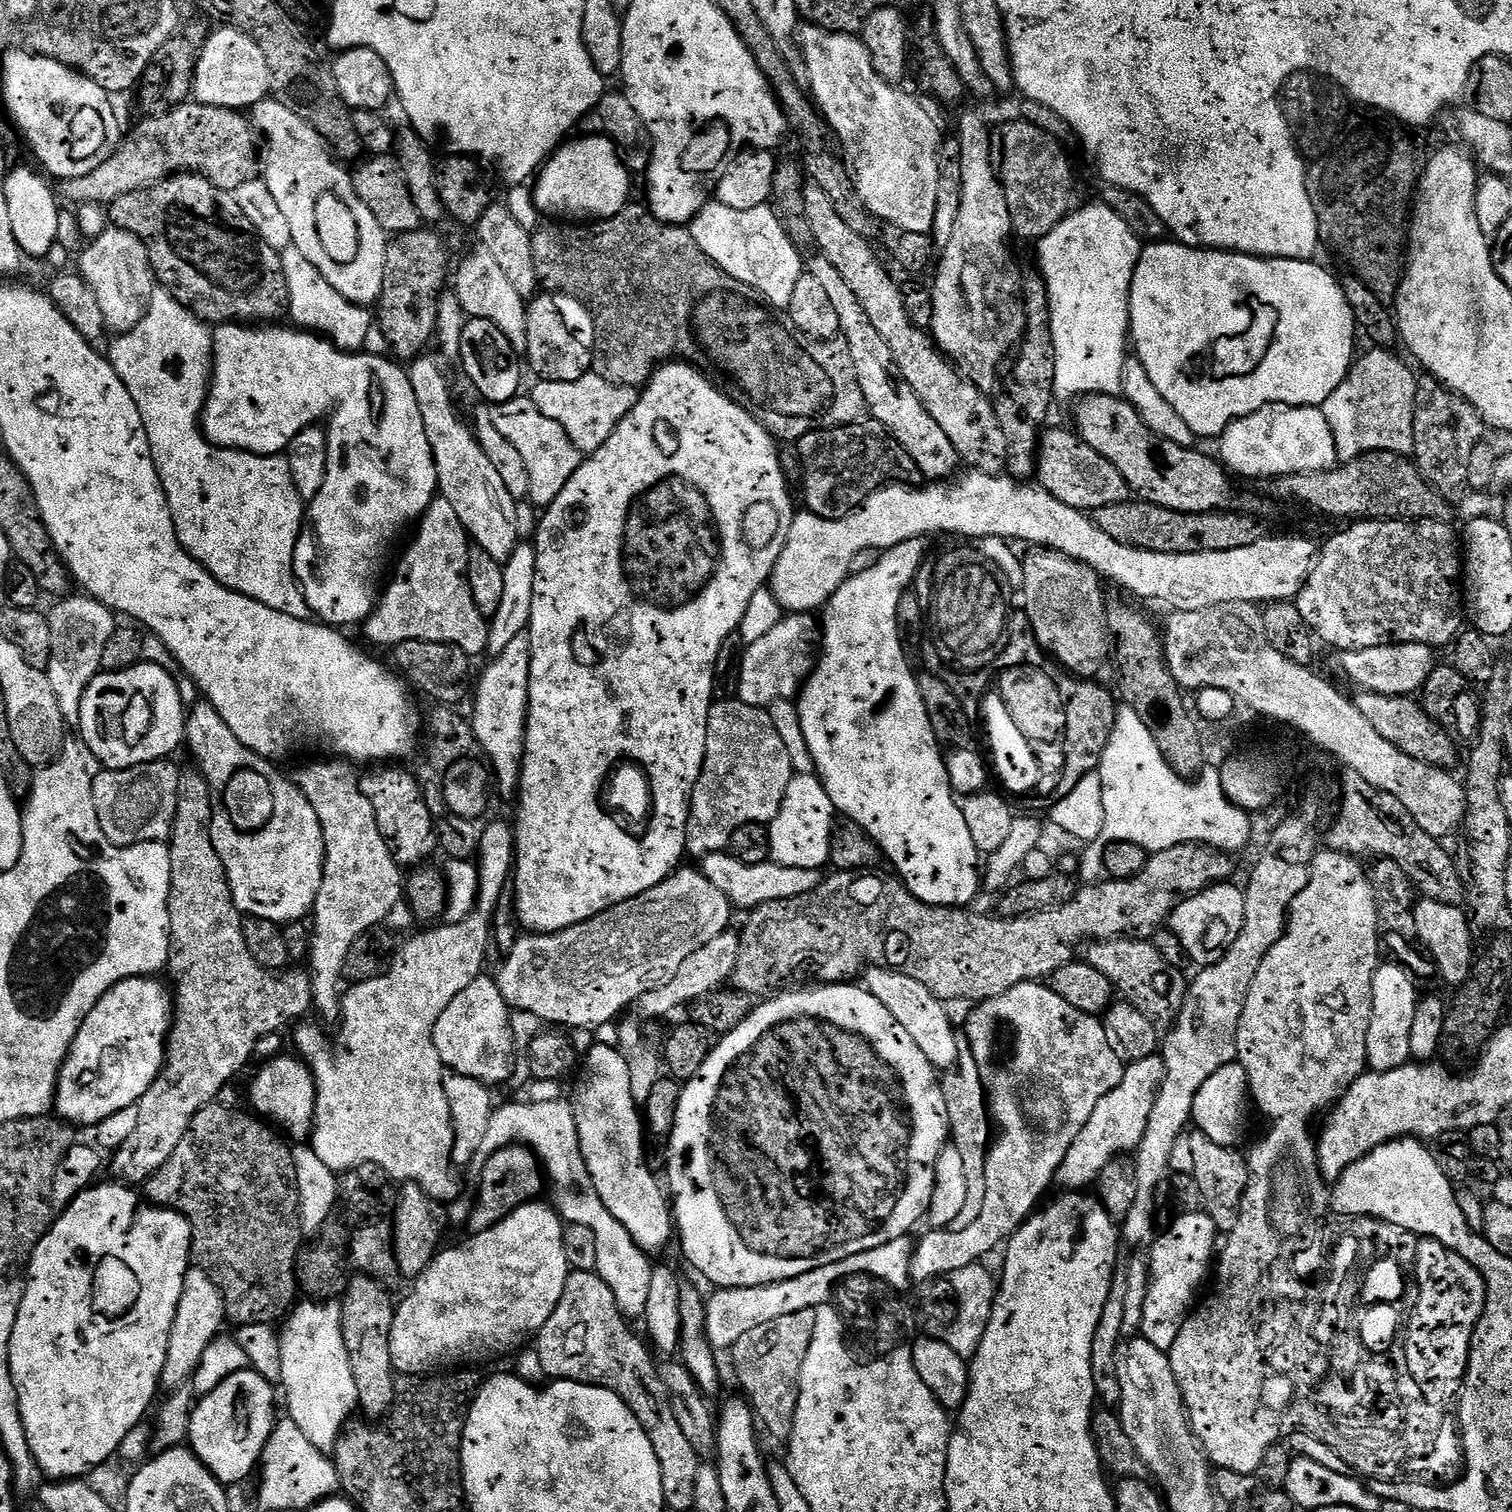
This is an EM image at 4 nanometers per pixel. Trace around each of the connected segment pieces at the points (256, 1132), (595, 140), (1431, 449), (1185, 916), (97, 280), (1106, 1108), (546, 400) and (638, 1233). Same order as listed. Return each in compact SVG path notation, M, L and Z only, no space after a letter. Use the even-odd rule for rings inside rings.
M220 1102L198 1110L182 1142L178 1142L178 1150L144 1181L142 1192L151 1203L180 1212L188 1220L192 1228L191 1263L206 1272L218 1286L227 1319L231 1323L233 1320L236 1326L275 1325L289 1315L298 1296L296 1255L302 1247L302 1233L298 1200L294 1195L293 1149L284 1145L285 1137L279 1131L245 1112L223 1108Z
M604 134L567 144L549 155L535 181L534 195L541 217L595 222L608 220L628 207L632 184L628 181L628 168L620 161L621 153L616 144Z
M1424 374L1416 381L1416 405L1413 414L1413 450L1411 455L1427 484L1441 496L1453 498L1468 488L1470 453L1485 439L1486 425L1466 398Z
M1232 882L1213 884L1211 888L1182 901L1172 912L1171 930L1174 934L1178 934L1178 942L1182 942L1185 957L1189 961L1193 960L1196 966L1218 962L1222 954L1232 945L1234 938L1238 938L1238 930L1242 930L1246 914L1244 893L1234 885Z
M115 226L105 228L104 233L89 244L92 245L80 256L78 271L98 298L98 306L102 310L102 318L106 318L108 332L119 334L134 330L134 326L138 326L138 322L142 322L148 313L148 301L158 288L146 246L125 228Z
M1159 1055L1142 1058L1125 1067L1118 1086L1114 1086L1098 1106L1094 1106L1090 1120L1082 1126L1082 1134L1078 1134L1078 1138L1074 1138L1074 1146L1066 1150L1066 1158L1056 1171L1055 1183L1061 1184L1061 1189L1084 1190L1087 1184L1088 1187L1095 1185L1108 1163L1140 1147L1163 1077L1164 1061Z
M589 374L578 378L578 382L550 382L549 380L540 380L537 388L530 392L530 399L534 406L546 418L553 422L558 422L562 430L574 442L574 446L581 454L591 454L614 434L618 422L630 414L632 407L636 405L638 395L635 388L623 388L621 384L611 384L606 382L606 378L595 374Z
M596 1042L582 1056L579 1065L580 1077L576 1080L576 1089L572 1092L572 1121L576 1124L576 1133L580 1143L580 1158L583 1171L592 1179L591 1191L595 1199L602 1202L606 1210L628 1232L628 1239L635 1242L645 1254L660 1252L668 1243L674 1240L674 1217L670 1207L669 1197L665 1189L652 1177L650 1169L644 1165L644 1140L646 1129L642 1123L642 1114L638 1109L636 1099L630 1090L628 1063L619 1047Z

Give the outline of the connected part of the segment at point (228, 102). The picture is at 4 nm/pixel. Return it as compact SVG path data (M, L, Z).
M220 26L209 35L200 51L198 66L192 83L195 103L233 110L251 110L254 105L270 96L270 66L262 55L262 46L253 36L237 28Z

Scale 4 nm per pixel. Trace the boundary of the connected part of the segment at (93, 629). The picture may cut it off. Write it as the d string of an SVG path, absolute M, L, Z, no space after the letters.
M87 594L69 595L55 601L52 612L47 613L50 634L52 635L52 657L46 669L46 675L50 686L54 690L54 698L58 698L58 706L64 715L64 723L68 726L76 726L80 723L80 707L84 691L88 689L88 683L100 675L102 669L102 650L106 650L106 642L110 642L110 634L118 627L117 617L110 614L105 604L98 604Z

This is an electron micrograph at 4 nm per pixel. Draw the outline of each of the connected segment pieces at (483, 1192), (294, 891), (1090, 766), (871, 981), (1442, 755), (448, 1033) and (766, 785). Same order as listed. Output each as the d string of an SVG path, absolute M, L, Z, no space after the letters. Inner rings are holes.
M531 1147L500 1148L486 1162L479 1174L480 1189L476 1192L476 1198L474 1197L472 1214L466 1225L467 1231L479 1234L490 1230L495 1224L506 1219L517 1206L539 1197L536 1195L540 1192L540 1180L542 1184L542 1165Z
M199 703L193 708L191 705L186 716L186 748L192 751L192 756L196 759L195 767L206 778L212 791L212 814L218 814L220 798L224 798L226 784L232 782L232 772L238 772L246 760L260 772L266 772L268 778L272 778L272 784L276 784L276 810L278 812L270 828L266 828L266 824L260 824L258 828L212 828L214 850L218 850L218 858L222 858L222 866L226 866L235 911L245 917L257 916L281 926L303 921L304 915L307 912L309 915L316 907L318 890L322 886L324 877L324 839L322 838L322 826L318 822L318 816L314 814L314 806L308 801L306 794L302 794L295 779L288 777L287 780L273 761L266 760L257 752L252 752L246 746L242 746L242 742L234 738L234 732L226 726L226 722L222 722L218 710L214 710L212 704Z
M1088 678L1069 679L1067 688L1063 689L1066 710L1066 732L1064 734L1064 768L1056 781L1057 797L1070 794L1086 774L1097 771L1100 759L1110 742L1110 734L1114 730L1118 700L1107 687Z
M869 967L863 973L862 984L869 994L878 998L878 1002L882 1002L882 1006L886 1006L886 1010L890 1010L890 1014L894 1014L897 1022L906 1029L906 1034L914 1038L918 1050L926 1054L933 1068L937 1070L955 1069L958 1058L958 1037L952 1030L952 1020L948 1017L947 1010L944 1009L947 1007L937 996L930 994L930 990L922 986L922 982L914 982L914 978L901 972L894 972L891 968Z
M1360 690L1357 693L1354 699L1358 710L1362 710L1362 714L1370 721L1370 726L1374 726L1374 730L1378 730L1378 734L1382 734L1386 742L1410 754L1410 758L1418 758L1447 770L1453 767L1451 764L1456 760L1457 741L1450 735L1447 727L1444 729L1444 726L1432 719L1432 715L1424 709L1419 699L1412 696L1387 696L1371 690Z
M481 974L474 978L474 982L442 1010L442 1018L438 1018L434 1026L432 1041L445 1069L489 1086L497 1086L507 1078L514 1061L510 1009L491 975Z
M739 698L716 700L706 722L706 758L692 791L692 801L688 803L685 853L689 857L703 858L712 852L725 851L730 834L734 834L738 826L771 824L782 806L782 798L786 798L786 786L790 786L793 774L790 754L767 708L746 706Z

